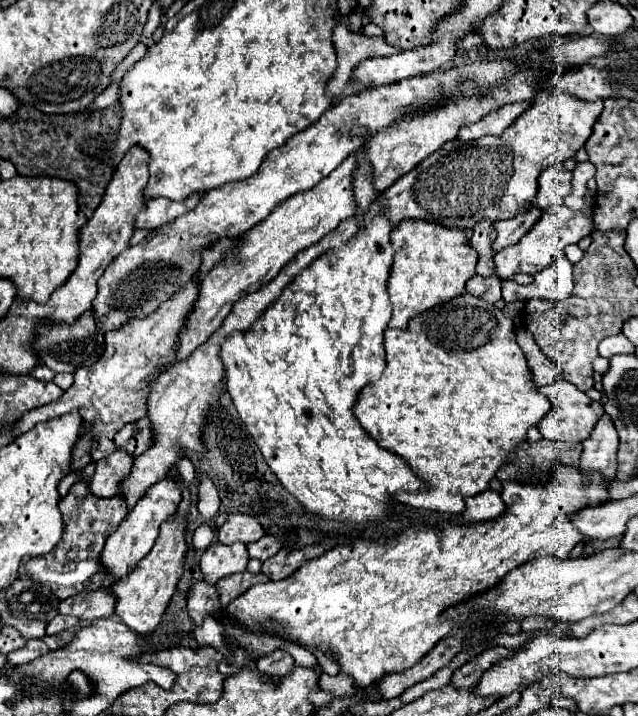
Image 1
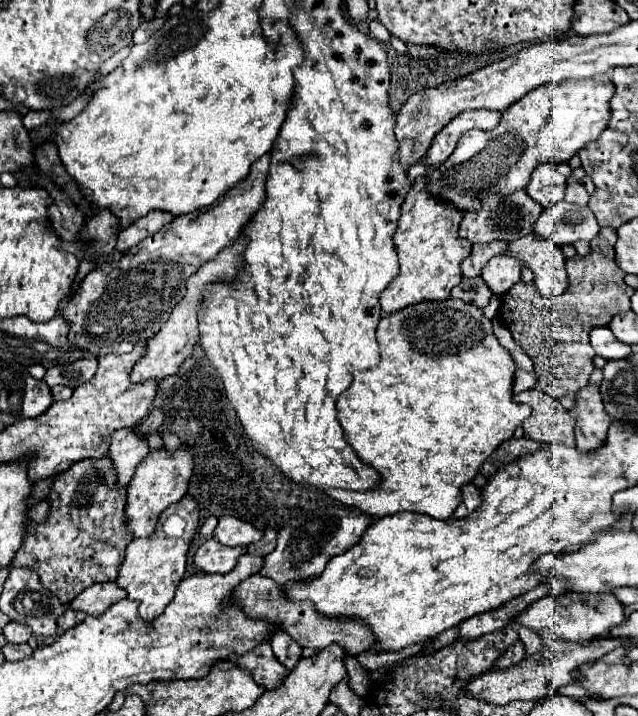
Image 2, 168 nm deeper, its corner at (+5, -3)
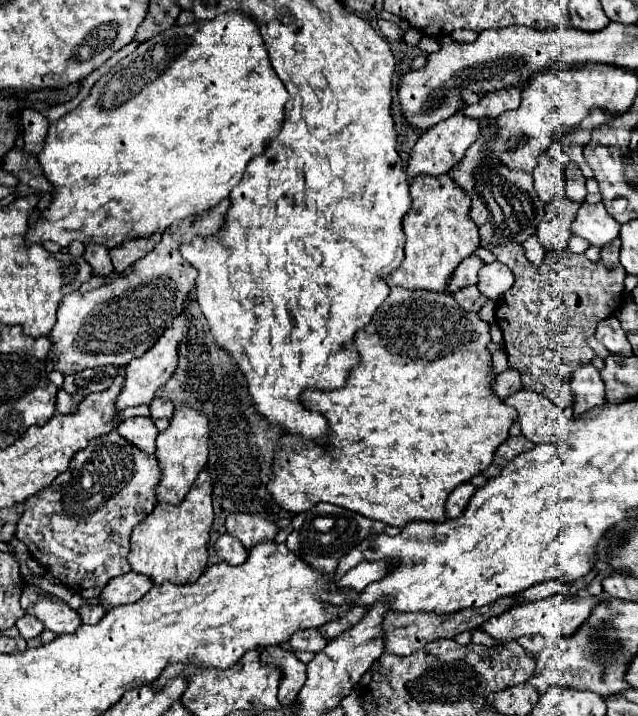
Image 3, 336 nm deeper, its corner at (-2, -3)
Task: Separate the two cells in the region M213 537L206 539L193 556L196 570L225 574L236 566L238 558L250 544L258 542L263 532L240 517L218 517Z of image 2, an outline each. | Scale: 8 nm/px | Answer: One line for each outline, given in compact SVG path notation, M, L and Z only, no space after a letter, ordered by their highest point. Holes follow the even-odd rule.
M221 516L218 518L219 524L217 524L212 538L215 538L220 544L224 544L224 546L246 548L263 537L262 531L240 517Z
M215 538L206 539L193 556L196 570L202 573L225 574L236 566L238 558L245 552L241 546L224 546Z

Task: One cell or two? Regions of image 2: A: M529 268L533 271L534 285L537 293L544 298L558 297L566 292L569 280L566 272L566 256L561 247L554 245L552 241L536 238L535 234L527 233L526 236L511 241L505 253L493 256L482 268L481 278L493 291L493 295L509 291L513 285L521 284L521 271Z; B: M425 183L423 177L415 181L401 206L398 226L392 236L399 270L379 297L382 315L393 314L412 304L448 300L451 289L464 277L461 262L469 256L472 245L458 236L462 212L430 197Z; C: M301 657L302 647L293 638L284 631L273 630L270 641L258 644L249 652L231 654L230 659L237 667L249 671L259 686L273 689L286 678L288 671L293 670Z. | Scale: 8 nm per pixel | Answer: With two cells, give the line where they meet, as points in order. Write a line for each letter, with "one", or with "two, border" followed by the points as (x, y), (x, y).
A: two, border (503, 253), (519, 257), (526, 267)
B: one
C: two, border (270, 641), (269, 645), (273, 656), (288, 670)

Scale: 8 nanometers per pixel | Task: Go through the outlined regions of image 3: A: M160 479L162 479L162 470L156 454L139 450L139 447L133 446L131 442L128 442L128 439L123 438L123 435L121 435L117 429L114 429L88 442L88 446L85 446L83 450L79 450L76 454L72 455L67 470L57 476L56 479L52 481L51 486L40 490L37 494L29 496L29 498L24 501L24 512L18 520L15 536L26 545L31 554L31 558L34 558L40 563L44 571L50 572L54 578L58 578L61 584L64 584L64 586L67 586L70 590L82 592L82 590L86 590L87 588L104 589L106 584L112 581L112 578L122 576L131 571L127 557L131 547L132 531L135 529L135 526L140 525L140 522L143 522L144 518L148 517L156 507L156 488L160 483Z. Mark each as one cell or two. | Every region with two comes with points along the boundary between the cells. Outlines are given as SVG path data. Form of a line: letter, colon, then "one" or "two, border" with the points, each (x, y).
A: one

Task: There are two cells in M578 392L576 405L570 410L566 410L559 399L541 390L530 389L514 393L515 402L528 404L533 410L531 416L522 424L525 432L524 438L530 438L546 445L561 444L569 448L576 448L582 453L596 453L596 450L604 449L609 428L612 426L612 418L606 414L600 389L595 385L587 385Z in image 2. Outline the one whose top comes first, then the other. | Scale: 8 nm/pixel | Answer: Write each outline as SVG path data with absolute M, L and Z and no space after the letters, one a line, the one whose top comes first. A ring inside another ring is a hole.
M587 385L578 392L576 405L570 409L570 414L577 419L574 430L576 450L596 453L606 446L612 418L606 414L598 387Z
M530 389L514 393L513 400L531 406L533 412L524 420L524 438L542 444L561 444L576 448L575 425L577 419L566 410L559 399L546 392Z

